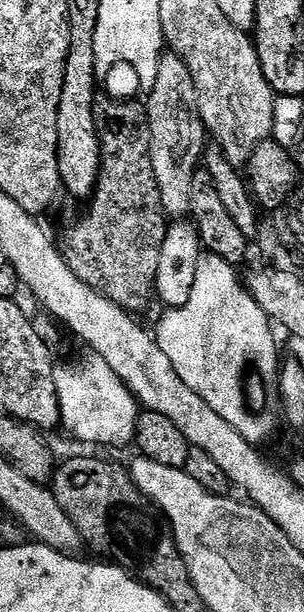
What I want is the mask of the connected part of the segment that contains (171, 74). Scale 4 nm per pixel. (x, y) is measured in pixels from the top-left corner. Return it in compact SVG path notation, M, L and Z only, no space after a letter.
M163 53L154 86L145 98L148 155L159 188L159 200L169 219L182 220L191 213L193 180L206 149L208 133L197 111L194 82L180 57Z

